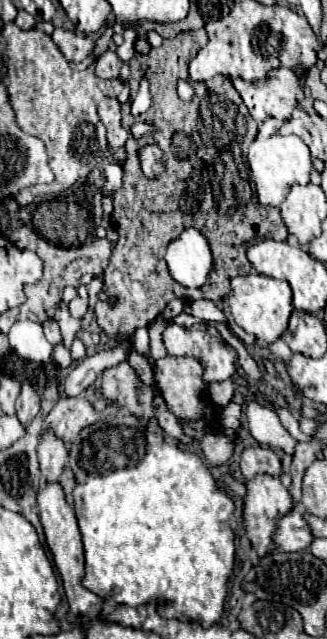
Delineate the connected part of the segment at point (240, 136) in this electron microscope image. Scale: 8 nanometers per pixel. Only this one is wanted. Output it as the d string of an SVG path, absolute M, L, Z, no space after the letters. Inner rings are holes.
M204 28L194 31L179 33L172 39L164 39L160 47L152 48L147 56L135 54L129 60L131 66L131 96L137 94L139 82L143 78L143 70L151 70L149 76L149 88L155 98L149 112L131 116L129 104L123 106L123 128L129 132L133 124L147 122L155 126L155 132L133 138L129 136L125 148L127 148L127 160L123 162L123 178L125 186L121 188L119 196L113 198L113 222L119 232L117 246L113 248L113 256L109 260L109 266L103 272L103 292L109 294L117 306L109 308L105 302L97 302L95 316L97 324L107 332L109 338L115 336L131 336L135 328L151 324L163 308L173 300L181 298L183 302L191 300L223 300L229 292L229 280L233 276L243 276L251 270L249 260L245 258L245 250L263 240L263 238L275 238L285 240L288 237L287 228L281 222L281 214L277 208L261 206L257 200L255 185L249 188L249 182L237 182L235 186L235 174L237 164L233 160L235 152L245 150L257 134L257 124L247 112L247 106L243 104L241 96L233 88L231 80L225 76L211 78L209 82L197 82L195 96L191 102L183 102L177 96L177 81L190 80L188 65L199 50L206 46L208 36ZM147 142L155 142L165 152L165 174L155 178L153 182L147 180L141 172L139 158L129 156L135 154L137 148L141 148ZM193 174L197 174L199 190L193 190L193 198L199 200L197 210L195 202L189 212L183 210L187 198L189 182L193 182ZM185 226L197 228L209 242L213 252L213 270L209 274L209 280L205 286L197 290L185 290L181 284L177 284L167 270L167 264L163 260L165 248L169 240L173 240L179 230Z

